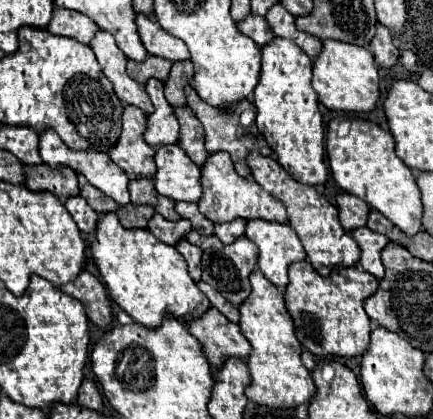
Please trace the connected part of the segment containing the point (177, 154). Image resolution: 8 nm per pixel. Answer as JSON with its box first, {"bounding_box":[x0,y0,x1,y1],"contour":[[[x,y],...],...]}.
{"bounding_box":[156,146,202,202],"contour":[[[162,146],[156,150],[156,192],[174,202],[198,202],[202,196],[200,188],[200,168],[186,156],[186,152],[176,146]]]}

